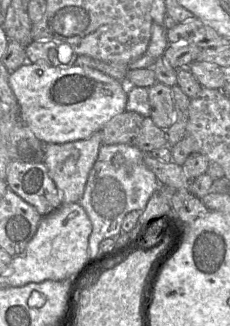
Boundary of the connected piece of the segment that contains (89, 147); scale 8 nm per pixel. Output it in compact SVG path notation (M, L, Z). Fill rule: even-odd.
M102 130L89 138L43 146L43 162L61 193L62 204L79 203L102 145Z

